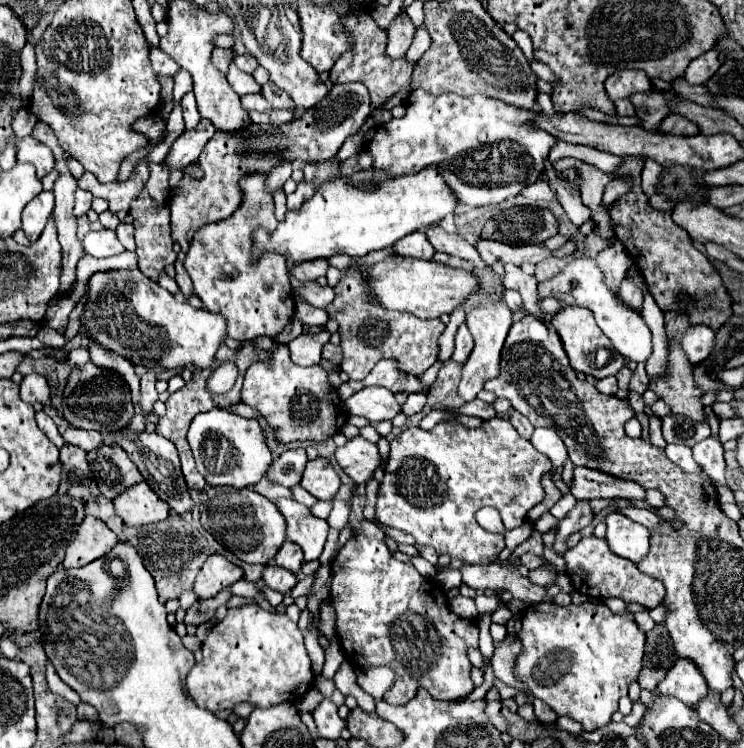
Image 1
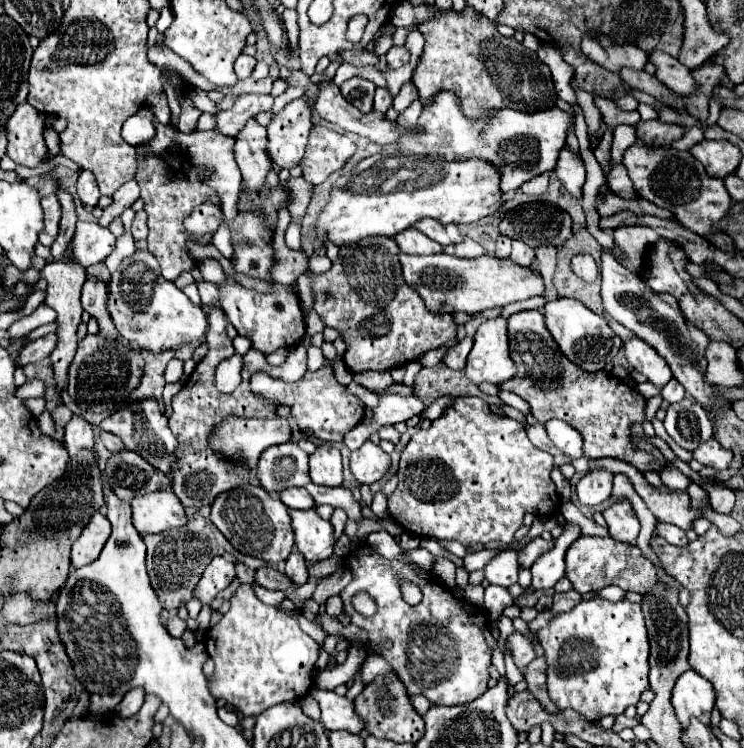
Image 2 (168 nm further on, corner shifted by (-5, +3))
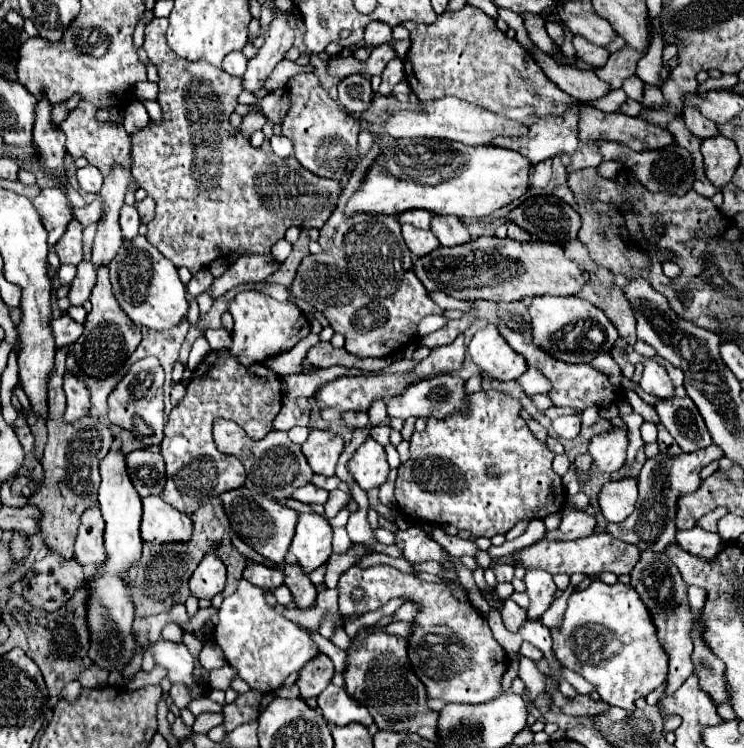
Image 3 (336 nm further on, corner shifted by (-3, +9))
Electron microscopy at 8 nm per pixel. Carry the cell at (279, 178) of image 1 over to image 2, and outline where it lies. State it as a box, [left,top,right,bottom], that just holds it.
[268,97,312,169]

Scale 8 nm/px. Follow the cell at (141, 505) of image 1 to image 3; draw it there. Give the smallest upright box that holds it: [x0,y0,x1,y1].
[142,495,192,543]

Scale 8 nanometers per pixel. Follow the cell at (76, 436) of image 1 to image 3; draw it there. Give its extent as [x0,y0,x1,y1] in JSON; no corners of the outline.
[120,431,144,455]

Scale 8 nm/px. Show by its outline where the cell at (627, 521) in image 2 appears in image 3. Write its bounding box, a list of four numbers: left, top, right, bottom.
[600,477,638,523]

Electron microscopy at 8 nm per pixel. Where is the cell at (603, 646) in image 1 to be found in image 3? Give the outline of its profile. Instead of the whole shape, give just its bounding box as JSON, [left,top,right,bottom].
[552,581,668,715]

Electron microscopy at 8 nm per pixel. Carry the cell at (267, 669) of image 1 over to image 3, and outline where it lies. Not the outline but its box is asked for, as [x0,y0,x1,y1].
[214,579,318,691]

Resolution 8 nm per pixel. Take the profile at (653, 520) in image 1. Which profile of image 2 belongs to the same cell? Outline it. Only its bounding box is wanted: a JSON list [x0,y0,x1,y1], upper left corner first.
[654,521,688,545]

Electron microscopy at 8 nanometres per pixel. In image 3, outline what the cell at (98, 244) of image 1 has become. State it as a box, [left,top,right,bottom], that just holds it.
[54,219,84,265]

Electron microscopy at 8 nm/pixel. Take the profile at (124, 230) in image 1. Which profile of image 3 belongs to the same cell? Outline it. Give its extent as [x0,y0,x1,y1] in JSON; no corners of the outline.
[136,197,156,223]

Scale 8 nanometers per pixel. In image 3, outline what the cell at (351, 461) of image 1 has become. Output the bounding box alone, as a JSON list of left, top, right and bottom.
[348,439,390,491]

